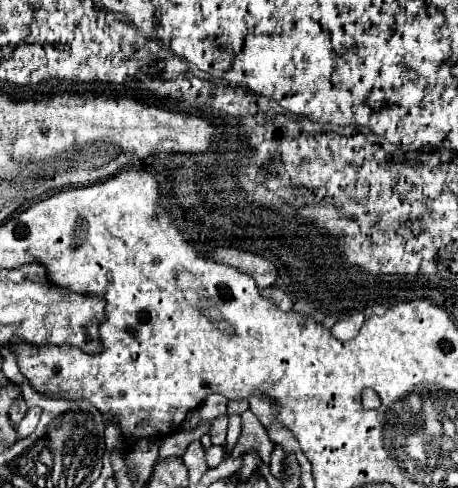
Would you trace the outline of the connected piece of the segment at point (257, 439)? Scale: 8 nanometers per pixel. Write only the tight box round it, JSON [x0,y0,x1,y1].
[232,410,272,464]

